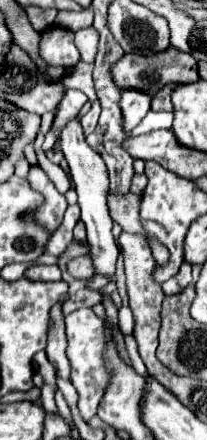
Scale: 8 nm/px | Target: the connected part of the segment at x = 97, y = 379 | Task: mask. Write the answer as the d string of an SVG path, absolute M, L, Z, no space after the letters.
M80 308L66 316L66 332L68 332L68 348L66 356L72 366L72 384L78 392L78 412L84 422L88 422L92 416L96 416L98 404L108 388L110 370L104 362L104 350L106 350L106 332L104 322L92 312L92 308Z

